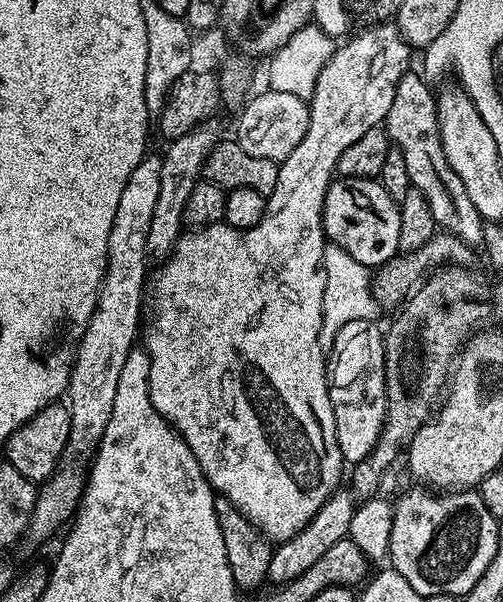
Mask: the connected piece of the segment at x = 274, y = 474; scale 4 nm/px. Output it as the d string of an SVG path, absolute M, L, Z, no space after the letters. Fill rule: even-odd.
M392 21L369 24L362 34L355 34L348 40L342 41L334 49L331 60L327 60L323 72L319 72L319 80L315 82L315 92L312 98L308 99L307 133L304 134L303 140L299 140L299 144L295 144L295 152L291 152L291 156L287 156L279 163L275 188L266 197L265 215L261 217L261 223L249 230L237 230L223 221L182 233L172 254L158 265L161 267L154 274L152 271L147 282L147 318L148 321L150 318L153 323L150 324L146 334L144 331L143 348L148 352L151 360L151 376L149 377L151 404L180 434L187 448L191 448L195 460L199 460L199 468L203 476L214 491L220 497L231 500L231 504L235 504L235 508L239 508L239 512L243 512L243 516L247 516L247 520L251 520L251 524L255 524L257 530L277 544L295 536L295 532L307 528L315 512L319 512L319 508L323 508L323 504L333 495L333 491L342 485L343 459L335 436L335 412L329 395L327 354L319 344L319 328L323 324L323 288L325 287L323 256L327 245L325 228L321 224L321 213L325 211L327 188L337 174L339 156L343 156L343 152L347 152L347 148L351 148L351 144L355 144L355 140L359 140L363 132L367 132L372 126L381 126L384 123L387 111L391 108L391 100L395 100L395 88L399 88L399 80L411 70L409 66L411 47Z

